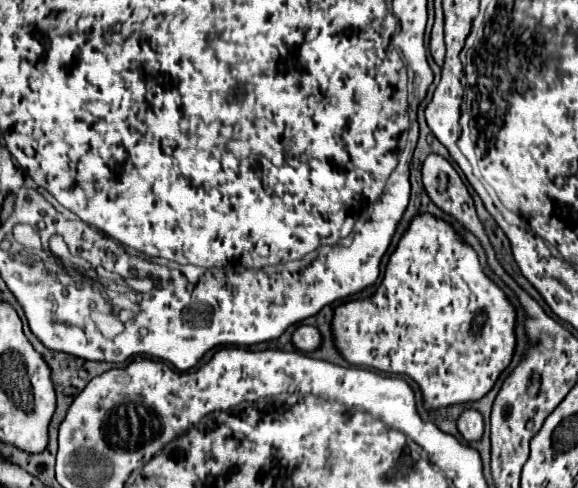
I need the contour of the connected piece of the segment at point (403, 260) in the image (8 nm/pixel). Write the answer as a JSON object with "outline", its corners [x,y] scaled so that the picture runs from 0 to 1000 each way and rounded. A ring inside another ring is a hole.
{"outline":[[[727,439],[713,451],[675,525],[651,602],[578,635],[574,676],[581,689],[581,713],[606,746],[668,766],[699,766],[723,783],[740,840],[834,816],[855,791],[865,762],[882,746],[893,705],[886,623],[875,615],[872,598],[837,566],[824,516],[785,480],[779,459],[744,439]],[[830,643],[837,648],[837,664],[830,676],[817,676],[817,660]]]}

